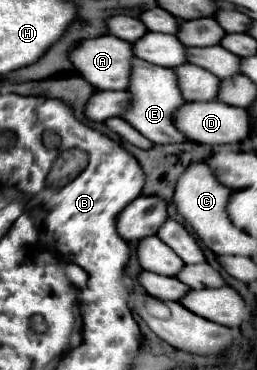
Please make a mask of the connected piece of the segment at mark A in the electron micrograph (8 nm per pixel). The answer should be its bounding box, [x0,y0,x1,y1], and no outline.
[71,34,137,90]

